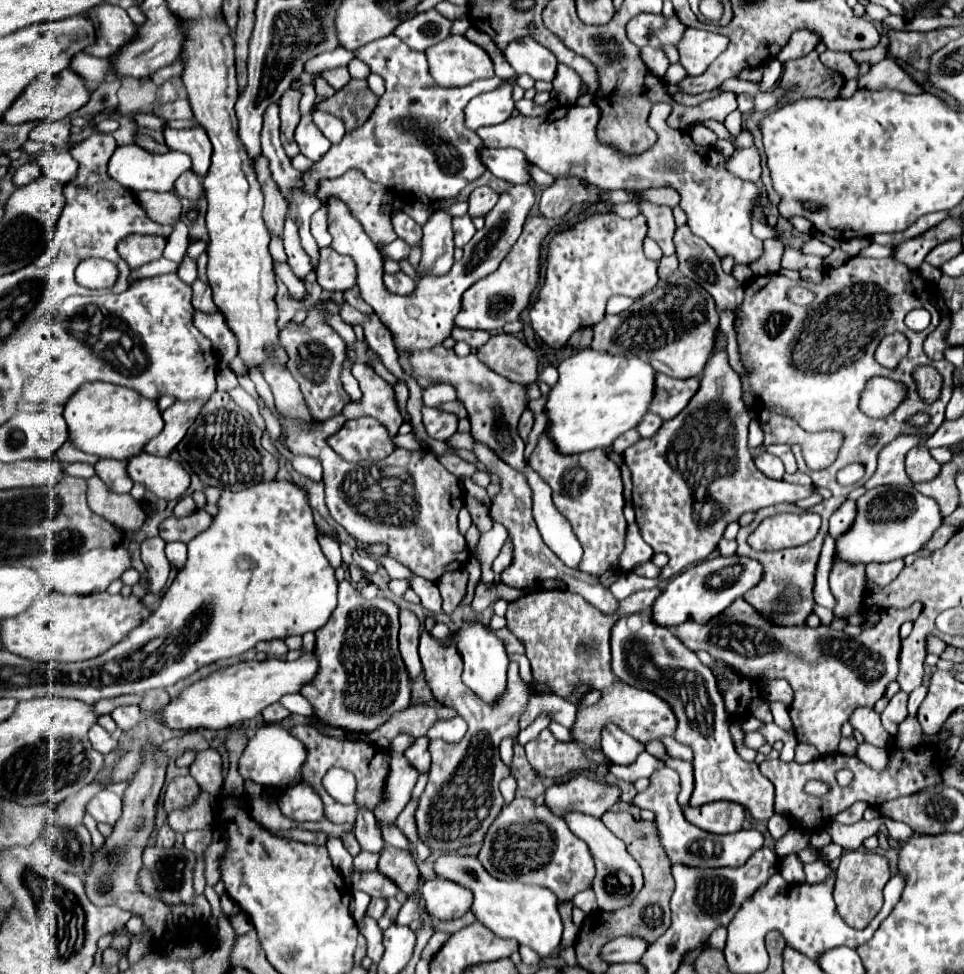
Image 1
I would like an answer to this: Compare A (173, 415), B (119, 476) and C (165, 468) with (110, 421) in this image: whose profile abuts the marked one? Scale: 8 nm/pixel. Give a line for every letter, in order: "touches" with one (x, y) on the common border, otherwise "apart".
A: touches (158, 433)
B: touches (112, 458)
C: touches (134, 453)

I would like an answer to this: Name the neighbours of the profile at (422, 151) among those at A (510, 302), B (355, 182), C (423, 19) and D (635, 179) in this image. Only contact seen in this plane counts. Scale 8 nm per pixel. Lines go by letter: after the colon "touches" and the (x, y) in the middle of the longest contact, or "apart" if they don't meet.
A: apart
B: touches (363, 175)
C: touches (406, 43)
D: touches (480, 138)

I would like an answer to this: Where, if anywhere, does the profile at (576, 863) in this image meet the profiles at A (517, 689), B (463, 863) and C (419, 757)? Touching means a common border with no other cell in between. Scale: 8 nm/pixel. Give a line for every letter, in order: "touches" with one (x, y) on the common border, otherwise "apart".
A: touches (493, 822)
B: touches (518, 880)
C: apart

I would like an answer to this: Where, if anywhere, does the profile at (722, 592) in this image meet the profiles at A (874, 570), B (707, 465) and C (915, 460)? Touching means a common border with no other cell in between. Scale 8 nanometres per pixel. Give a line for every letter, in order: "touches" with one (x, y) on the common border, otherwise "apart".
A: apart
B: touches (686, 568)
C: apart

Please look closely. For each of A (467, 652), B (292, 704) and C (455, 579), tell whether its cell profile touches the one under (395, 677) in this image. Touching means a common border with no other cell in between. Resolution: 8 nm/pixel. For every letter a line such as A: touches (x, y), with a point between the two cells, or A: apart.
A: apart
B: touches (308, 702)
C: apart

